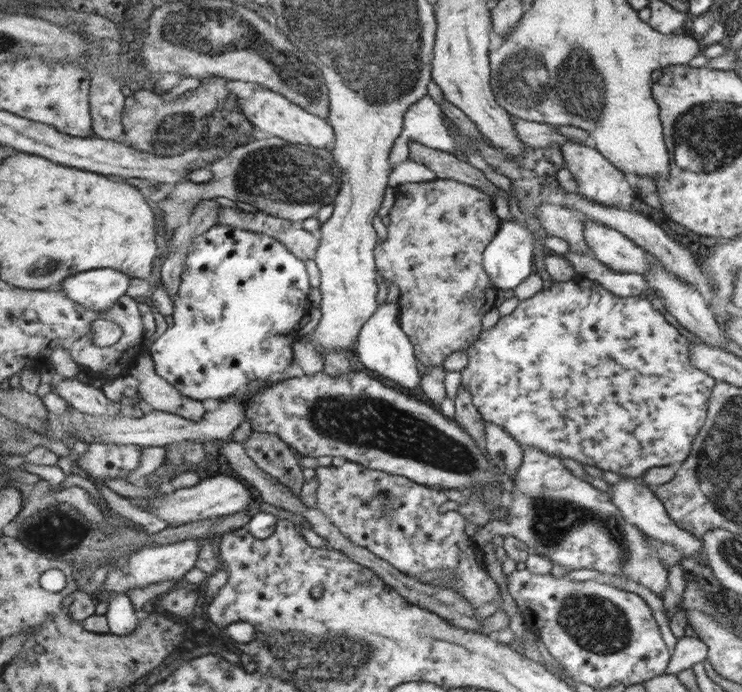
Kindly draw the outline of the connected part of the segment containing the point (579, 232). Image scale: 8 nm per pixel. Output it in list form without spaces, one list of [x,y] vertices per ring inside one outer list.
[[[542,199],[539,202],[538,208],[535,210],[535,218],[541,222],[542,228],[546,231],[547,236],[557,236],[562,240],[567,240],[569,250],[567,255],[572,252],[576,254],[591,254],[587,241],[584,238],[583,224],[590,220],[583,212],[575,208],[568,208],[564,205],[548,204]]]

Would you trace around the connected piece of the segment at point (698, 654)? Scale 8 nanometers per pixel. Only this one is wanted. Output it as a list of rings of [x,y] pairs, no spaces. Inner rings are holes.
[[[684,635],[678,638],[666,674],[677,675],[685,669],[692,668],[693,664],[703,662],[707,658],[708,649],[708,645],[698,637]]]

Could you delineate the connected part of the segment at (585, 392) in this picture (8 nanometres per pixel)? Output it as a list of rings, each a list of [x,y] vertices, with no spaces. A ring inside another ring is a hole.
[[[578,277],[566,282],[555,281],[552,288],[519,301],[511,314],[501,316],[496,325],[482,332],[480,339],[463,353],[468,357],[468,364],[460,371],[460,385],[471,394],[472,404],[483,419],[506,429],[521,446],[540,448],[550,456],[573,458],[583,465],[610,470],[621,476],[642,477],[650,468],[684,463],[708,418],[709,399],[716,382],[693,363],[692,347],[693,344],[672,326],[672,322],[666,322],[665,315],[648,298],[616,296],[597,281]]]

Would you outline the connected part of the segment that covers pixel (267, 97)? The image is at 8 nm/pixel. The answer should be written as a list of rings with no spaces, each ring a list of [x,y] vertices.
[[[256,90],[253,97],[238,100],[240,111],[247,117],[247,119],[254,125],[257,131],[264,132],[265,135],[271,137],[282,137],[286,140],[312,145],[318,148],[332,148],[334,139],[337,138],[334,133],[334,126],[328,119],[314,115],[309,109],[302,108],[296,101],[283,96],[281,93],[269,90]]]

